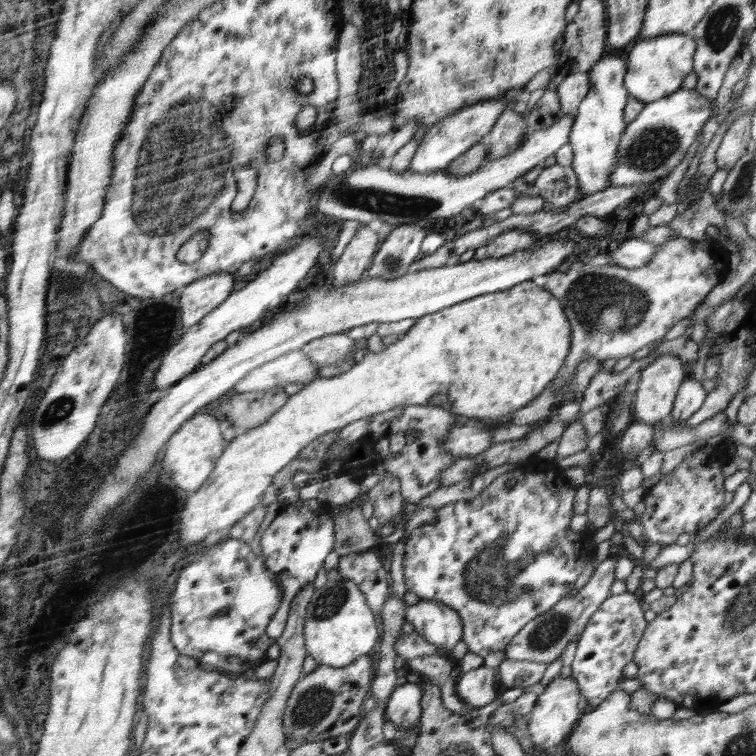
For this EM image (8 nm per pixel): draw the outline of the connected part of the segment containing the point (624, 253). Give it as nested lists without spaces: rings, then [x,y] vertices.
[[[627,237],[614,251],[608,253],[612,260],[624,268],[642,268],[654,258],[657,246],[642,239]]]

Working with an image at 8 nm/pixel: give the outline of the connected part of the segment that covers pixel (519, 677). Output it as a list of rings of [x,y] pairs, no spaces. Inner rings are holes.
[[[508,660],[496,668],[501,682],[509,688],[526,688],[540,682],[547,669],[546,664],[528,660]]]

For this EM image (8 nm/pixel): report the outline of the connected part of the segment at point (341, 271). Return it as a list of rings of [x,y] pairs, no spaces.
[[[361,223],[334,266],[333,286],[344,286],[363,278],[378,247],[378,233]]]

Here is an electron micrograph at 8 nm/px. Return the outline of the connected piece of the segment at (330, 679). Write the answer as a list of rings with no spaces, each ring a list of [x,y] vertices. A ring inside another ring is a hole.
[[[359,656],[348,666],[342,666],[342,668],[317,666],[308,676],[302,677],[290,693],[284,709],[282,722],[286,735],[285,748],[290,752],[305,742],[320,742],[332,736],[352,733],[359,720],[365,715],[363,704],[364,700],[370,696],[370,685],[376,674],[374,666],[376,664],[372,661],[371,656]]]

